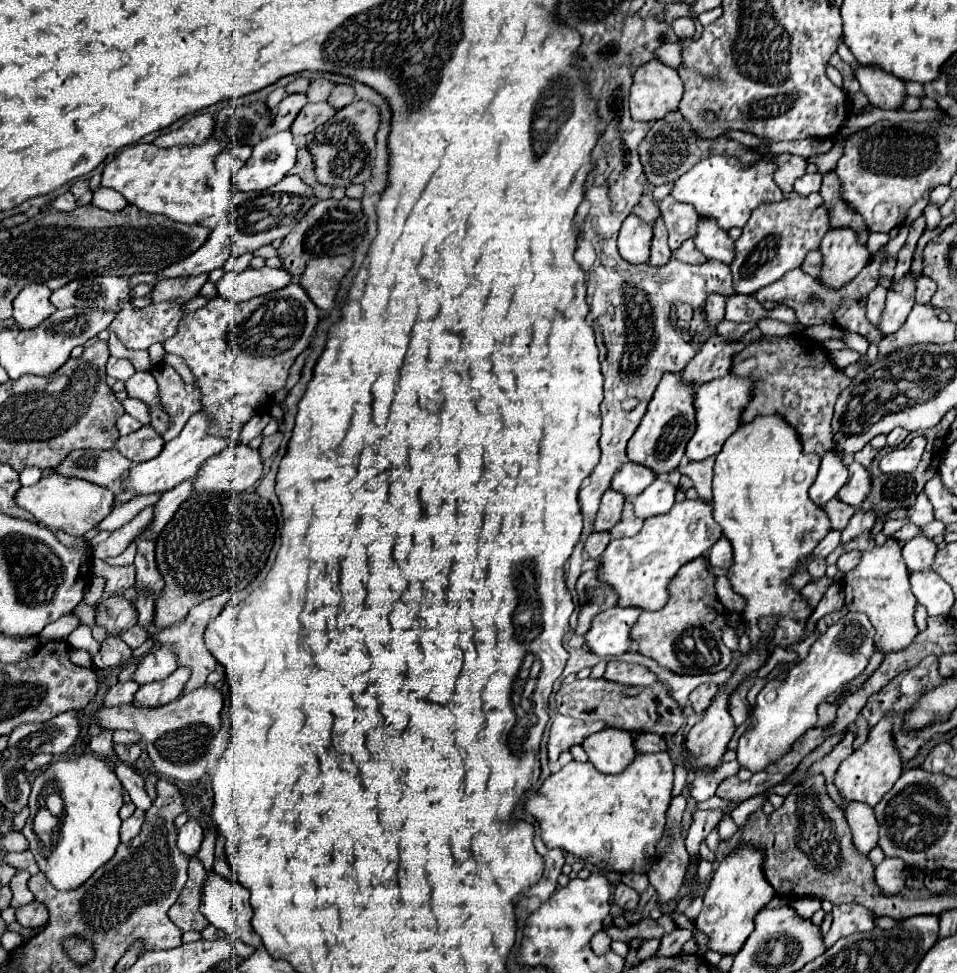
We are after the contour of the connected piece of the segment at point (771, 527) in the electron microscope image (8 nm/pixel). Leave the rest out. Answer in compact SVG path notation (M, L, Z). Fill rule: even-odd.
M759 416L751 424L741 426L727 438L727 444L723 444L723 450L717 454L713 466L713 518L733 546L733 564L727 570L727 578L733 590L745 598L743 624L751 646L757 646L761 640L759 620L763 616L777 618L773 634L767 640L767 648L787 648L801 642L805 636L805 626L813 608L807 604L801 592L789 586L789 578L831 530L827 514L807 496L809 484L817 476L819 462L821 456L803 454L799 436L795 436L795 430L789 424L783 424L781 416Z

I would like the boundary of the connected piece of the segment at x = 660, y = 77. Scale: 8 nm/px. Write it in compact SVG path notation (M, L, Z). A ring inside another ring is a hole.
M659 60L647 62L635 72L631 86L631 118L637 122L661 120L665 114L677 110L681 98L683 80L679 72Z

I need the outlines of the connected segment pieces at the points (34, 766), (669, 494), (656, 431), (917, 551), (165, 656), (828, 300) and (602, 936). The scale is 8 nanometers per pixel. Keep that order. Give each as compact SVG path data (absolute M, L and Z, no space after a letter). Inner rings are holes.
M39 754L39 756L33 756L33 758L25 764L25 770L27 770L27 772L43 770L43 768L47 768L47 766L51 764L51 760L53 760L51 754Z
M655 478L651 486L647 486L637 498L635 498L635 514L639 518L649 518L657 514L665 514L675 504L675 492L677 488L669 484L663 478Z
M675 374L663 376L663 380L659 382L653 394L653 400L649 402L647 414L641 418L639 428L635 430L635 434L627 444L627 456L631 462L647 466L657 476L677 470L685 454L687 440L691 432L695 432L695 410L693 410L691 398L693 398L691 384L683 382L683 378L677 378Z
M923 534L907 540L903 546L903 560L909 570L931 570L937 546Z
M155 648L139 660L133 680L141 686L149 684L149 682L157 682L157 680L163 680L169 674L173 674L177 670L177 666L179 664L175 664L175 660L171 660L171 652L163 652L163 648Z
M880 253L859 272L857 278L853 282L849 282L845 288L841 290L831 290L825 288L817 278L807 276L805 272L801 272L801 268L795 268L795 272L787 272L787 276L783 276L783 280L777 280L775 284L769 284L767 288L761 288L759 292L755 292L755 300L763 304L765 310L771 310L777 304L785 304L789 308L795 310L797 320L803 326L815 326L815 324L837 324L843 330L861 334L863 338L867 338L867 342L871 344L879 344L881 336L879 330L867 320L865 316L865 298L867 292L871 292L871 288L877 286L877 278L879 278L879 266L883 263Z
M601 930L597 932L593 938L591 938L591 948L595 954L605 954L609 950L609 944L611 944L611 938Z

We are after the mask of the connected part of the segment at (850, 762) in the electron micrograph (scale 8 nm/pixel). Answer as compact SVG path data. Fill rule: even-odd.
M885 716L869 732L867 742L859 750L855 750L847 760L843 760L835 774L835 786L843 798L841 810L845 810L845 806L851 802L865 802L873 808L881 800L881 796L887 794L889 788L893 788L901 772L903 772L903 762L899 760L897 748L891 744L891 716Z

